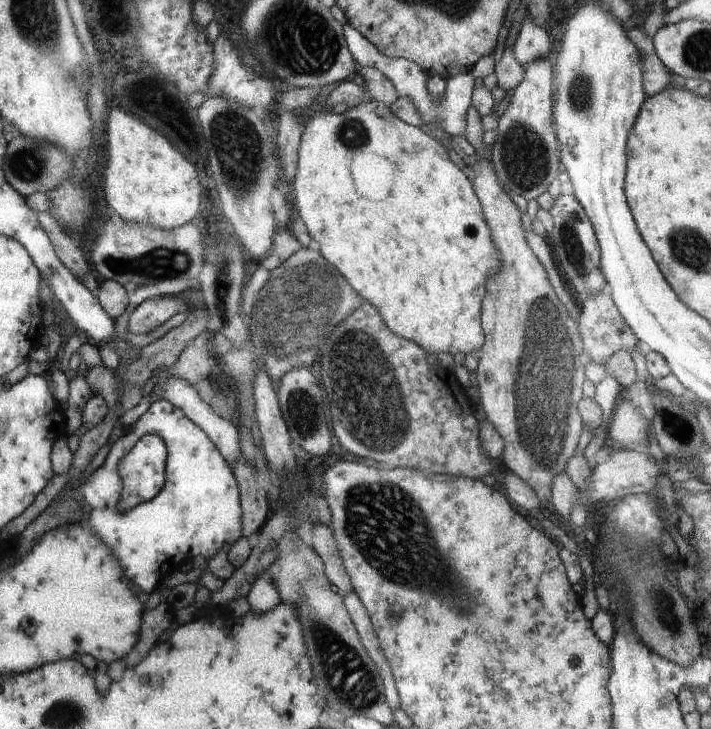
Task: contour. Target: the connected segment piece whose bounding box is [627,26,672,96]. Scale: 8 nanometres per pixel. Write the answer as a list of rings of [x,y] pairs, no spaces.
[[[632,28],[628,32],[630,40],[634,42],[634,46],[638,48],[638,54],[641,54],[642,72],[644,72],[644,90],[647,96],[652,96],[662,92],[666,87],[670,86],[671,72],[658,60],[654,45],[650,36],[646,36],[644,28]]]

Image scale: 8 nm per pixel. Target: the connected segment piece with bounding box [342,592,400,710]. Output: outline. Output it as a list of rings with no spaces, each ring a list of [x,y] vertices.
[[[354,592],[342,596],[342,602],[344,602],[344,606],[358,631],[362,646],[366,648],[368,656],[372,658],[372,662],[374,662],[374,666],[376,666],[376,670],[380,674],[380,678],[382,678],[386,702],[390,702],[390,708],[396,710],[400,706],[400,698],[398,698],[398,692],[396,692],[396,684],[394,684],[390,666],[388,666],[388,662],[384,658],[382,647],[379,645],[378,637],[374,632],[374,627],[372,626],[372,621],[368,616],[367,610]]]

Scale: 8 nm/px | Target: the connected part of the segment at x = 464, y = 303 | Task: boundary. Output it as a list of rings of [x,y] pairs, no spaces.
[[[373,100],[362,103],[356,107],[350,107],[343,114],[334,113],[332,109],[326,107],[320,107],[320,112],[316,113],[312,120],[306,124],[306,128],[303,128],[298,149],[296,176],[291,184],[289,196],[293,215],[302,218],[308,234],[320,244],[320,254],[346,278],[348,284],[368,304],[380,312],[380,316],[388,324],[388,328],[394,331],[394,334],[400,338],[411,340],[430,354],[449,353],[452,356],[458,353],[463,353],[465,356],[472,352],[478,354],[484,344],[481,310],[482,300],[486,298],[486,280],[490,274],[499,270],[501,255],[498,254],[498,250],[494,246],[494,240],[490,238],[490,230],[488,230],[488,224],[482,214],[482,204],[478,200],[470,179],[450,160],[447,149],[435,138],[417,126],[402,122],[390,110],[390,107],[382,102]]]

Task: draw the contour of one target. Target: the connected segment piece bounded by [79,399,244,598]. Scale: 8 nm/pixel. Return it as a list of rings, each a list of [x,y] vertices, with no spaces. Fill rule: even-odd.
[[[164,399],[158,400],[151,404],[149,409],[142,415],[138,420],[133,424],[132,428],[129,429],[125,427],[125,431],[116,442],[114,442],[114,446],[112,446],[112,450],[109,451],[107,457],[103,465],[97,468],[91,476],[88,476],[85,481],[81,482],[79,485],[79,498],[82,506],[85,506],[85,510],[83,510],[83,519],[86,519],[88,522],[88,526],[92,528],[92,532],[102,540],[102,544],[106,544],[108,548],[110,548],[110,552],[114,554],[114,558],[118,560],[118,564],[122,566],[124,570],[124,574],[126,574],[126,578],[133,582],[134,586],[138,586],[140,589],[141,596],[146,598],[152,592],[157,590],[159,584],[162,582],[160,578],[162,578],[162,574],[167,571],[172,562],[168,564],[168,560],[172,560],[172,558],[176,558],[176,560],[182,560],[182,562],[186,562],[190,556],[204,556],[206,560],[214,558],[216,554],[218,554],[218,550],[222,550],[222,546],[224,544],[230,544],[232,546],[235,544],[244,534],[242,534],[242,508],[240,506],[240,498],[239,498],[239,488],[236,482],[236,477],[232,470],[230,470],[230,466],[228,466],[228,462],[222,458],[222,454],[218,452],[218,448],[212,444],[212,440],[208,438],[208,435],[192,422],[192,420],[186,418],[184,413],[181,410],[178,410],[176,406],[172,406],[170,402],[166,402]],[[146,434],[156,434],[156,436],[161,436],[164,444],[167,448],[167,458],[165,464],[165,481],[162,490],[158,492],[158,494],[149,501],[144,501],[138,506],[134,506],[134,508],[130,508],[130,510],[126,510],[126,512],[120,512],[118,510],[118,502],[120,502],[120,493],[122,492],[122,478],[120,478],[120,474],[118,474],[118,462],[138,444],[138,440],[142,438],[142,436],[146,436]]]

